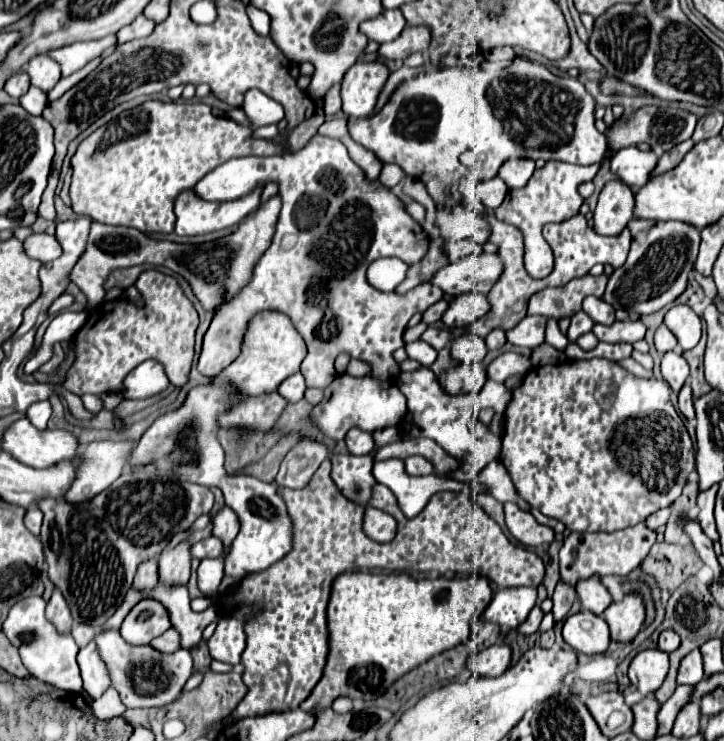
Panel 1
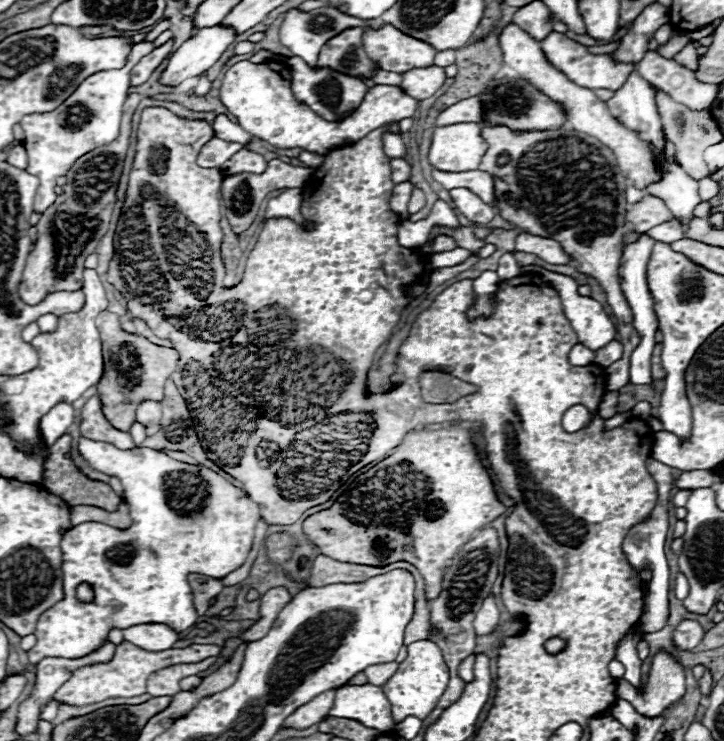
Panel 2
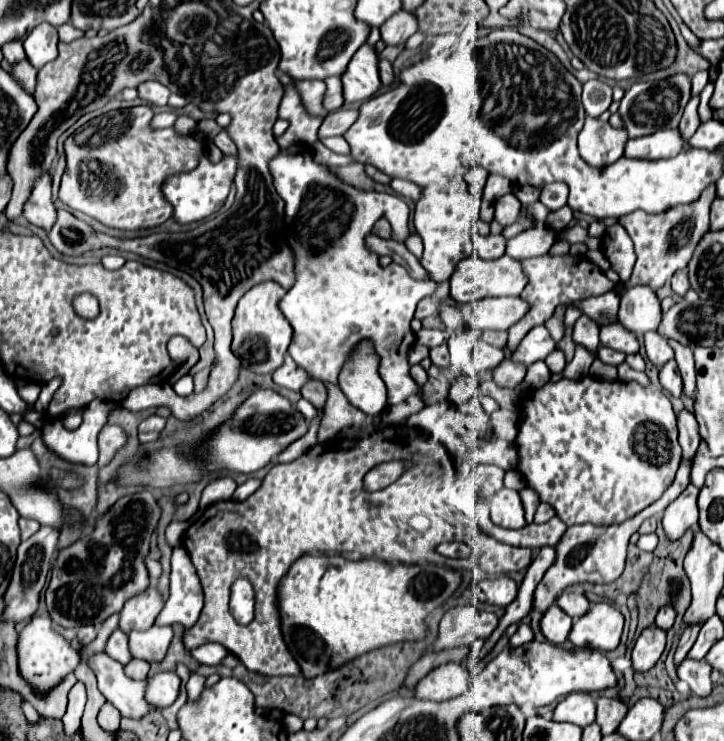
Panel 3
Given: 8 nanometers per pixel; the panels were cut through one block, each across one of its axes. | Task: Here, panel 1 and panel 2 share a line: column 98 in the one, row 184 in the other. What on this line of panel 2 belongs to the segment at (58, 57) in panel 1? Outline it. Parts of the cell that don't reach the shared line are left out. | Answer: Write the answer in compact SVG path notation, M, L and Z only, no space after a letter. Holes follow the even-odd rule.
M138 42L128 58L128 64L120 70L108 70L108 72L96 72L92 76L88 76L88 80L84 80L80 84L80 88L76 88L76 92L72 96L68 96L68 100L64 100L64 104L60 104L60 108L52 110L52 112L44 112L44 114L32 114L32 116L24 116L24 120L20 120L20 126L24 128L24 142L22 146L26 148L28 154L28 166L26 170L34 176L38 176L40 184L38 184L38 192L34 198L34 210L36 212L44 212L54 200L56 200L56 178L64 176L72 164L88 154L90 150L98 148L98 146L106 146L110 144L120 130L120 116L122 116L122 106L126 102L128 96L128 88L130 88L130 70L138 64L138 60L142 56L146 56L148 52L154 50L154 42ZM74 106L82 106L84 114L74 116Z

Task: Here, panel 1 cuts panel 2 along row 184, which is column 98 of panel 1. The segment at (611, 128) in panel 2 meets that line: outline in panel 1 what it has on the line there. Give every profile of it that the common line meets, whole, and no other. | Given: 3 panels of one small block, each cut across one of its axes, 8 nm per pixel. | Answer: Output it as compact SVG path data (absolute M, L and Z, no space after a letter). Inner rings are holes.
M118 630L98 632L94 642L98 644L102 660L108 666L112 686L118 690L126 708L166 706L180 696L186 680L192 676L192 656L188 650L162 654L150 646L132 646L124 642Z

